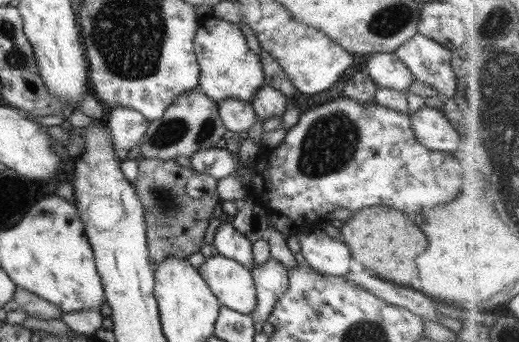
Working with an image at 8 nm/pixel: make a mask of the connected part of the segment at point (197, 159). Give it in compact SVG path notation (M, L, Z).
M211 147L196 151L189 158L191 168L200 175L210 175L216 180L236 176L240 180L238 170L236 170L238 160L226 148Z

